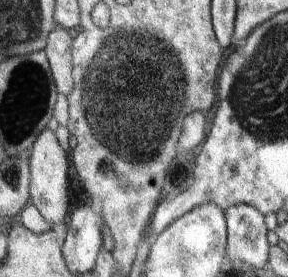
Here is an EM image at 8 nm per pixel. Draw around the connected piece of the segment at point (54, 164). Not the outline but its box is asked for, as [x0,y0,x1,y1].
[32,128,69,224]

